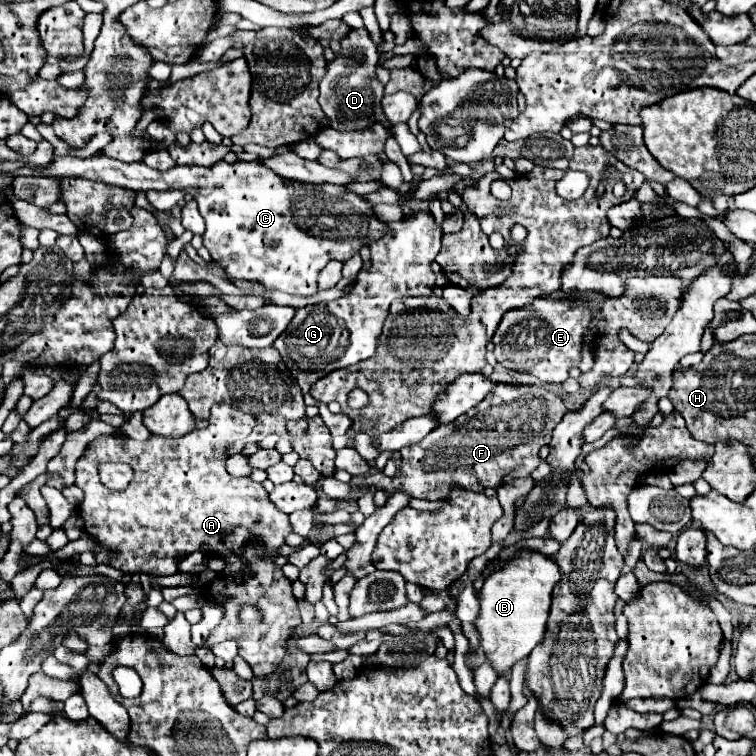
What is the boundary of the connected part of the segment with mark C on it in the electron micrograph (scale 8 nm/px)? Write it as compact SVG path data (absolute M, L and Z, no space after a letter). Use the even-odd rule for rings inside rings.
M95 153L87 159L65 155L49 161L45 167L33 167L33 165L25 165L25 167L39 173L47 173L49 177L55 177L55 179L85 177L85 179L103 181L109 185L119 185L119 187L127 187L131 191L143 191L143 193L179 189L191 195L199 203L199 211L207 223L207 229L203 233L203 245L211 253L213 261L219 263L229 277L257 281L265 289L277 289L277 291L285 291L301 297L311 297L317 293L317 277L331 259L347 261L363 245L371 245L373 241L383 237L383 233L387 233L387 223L383 223L373 213L373 205L363 195L357 195L343 185L329 185L329 183L311 185L295 179L285 179L277 175L273 169L269 169L267 165L257 161L249 161L249 163L219 161L207 169L177 165L169 171L155 171L145 163L123 163L107 155Z

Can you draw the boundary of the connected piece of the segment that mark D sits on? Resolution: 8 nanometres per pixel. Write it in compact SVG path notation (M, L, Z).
M355 29L347 39L341 41L341 55L337 55L335 61L327 65L327 75L321 79L319 105L329 119L329 127L339 131L355 131L377 121L391 125L381 111L383 85L375 79L377 61L379 53L367 29Z

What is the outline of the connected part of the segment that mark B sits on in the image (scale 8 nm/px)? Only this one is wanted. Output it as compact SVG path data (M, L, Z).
M519 549L517 555L499 571L491 573L481 589L481 619L477 629L481 633L481 649L499 675L511 671L513 663L529 655L543 639L551 593L559 583L559 565L549 555L537 549Z

